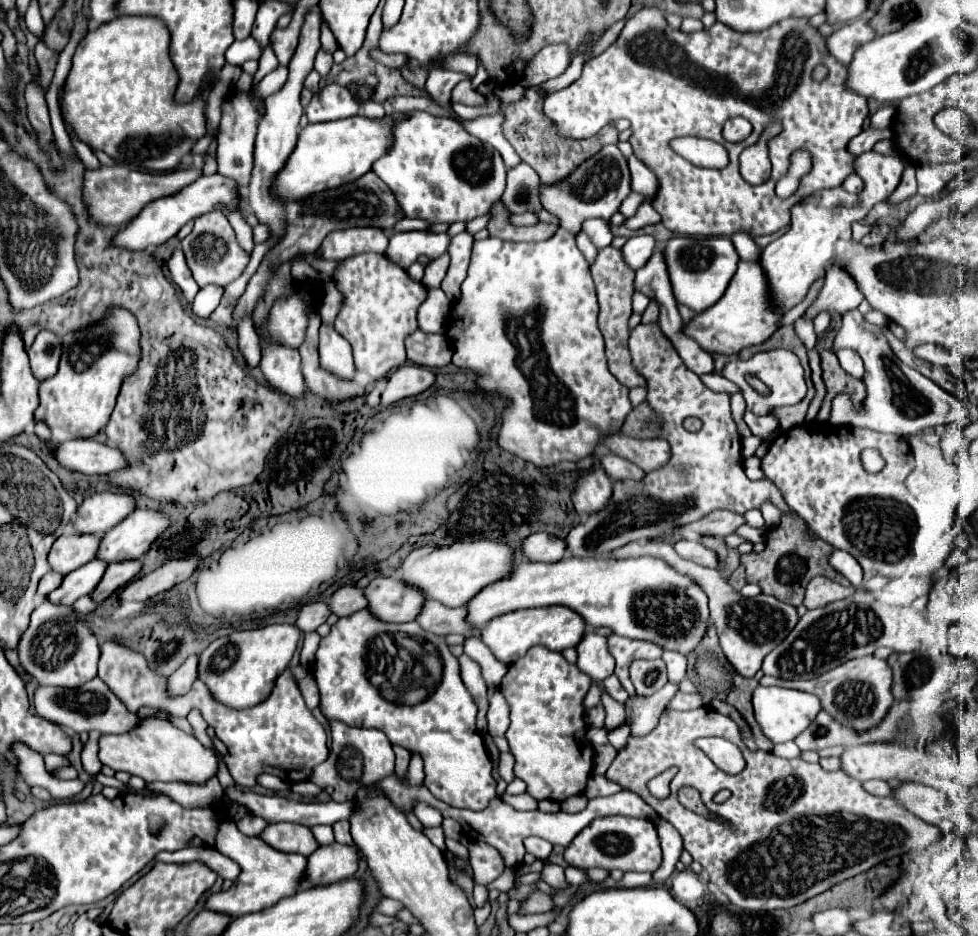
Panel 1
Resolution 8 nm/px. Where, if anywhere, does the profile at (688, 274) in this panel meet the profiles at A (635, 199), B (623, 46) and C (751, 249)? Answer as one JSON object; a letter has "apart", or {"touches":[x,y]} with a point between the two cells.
{"A":"apart","B":{"touches":[703,236]},"C":{"touches":[734,247]}}

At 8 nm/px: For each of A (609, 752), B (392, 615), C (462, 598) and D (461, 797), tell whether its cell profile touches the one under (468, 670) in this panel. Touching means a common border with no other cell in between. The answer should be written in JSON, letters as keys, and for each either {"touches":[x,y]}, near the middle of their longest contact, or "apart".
{"A":"apart","B":"apart","C":"apart","D":{"touches":[470,695]}}

